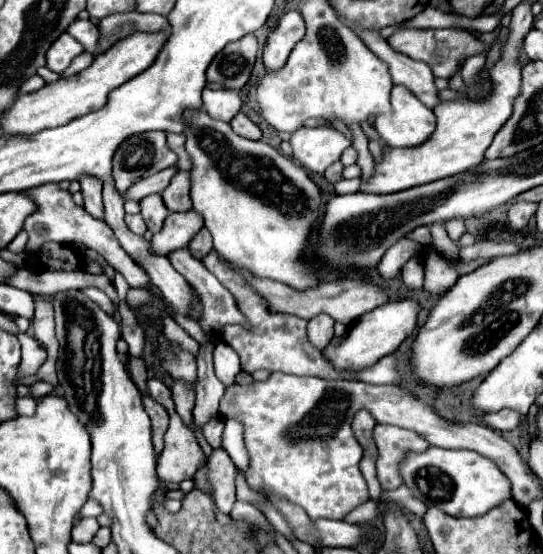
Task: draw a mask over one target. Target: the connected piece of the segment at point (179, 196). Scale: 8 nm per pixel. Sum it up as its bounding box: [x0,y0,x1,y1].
[163,172,191,212]

